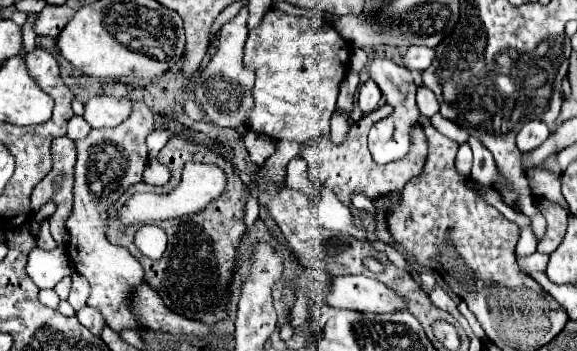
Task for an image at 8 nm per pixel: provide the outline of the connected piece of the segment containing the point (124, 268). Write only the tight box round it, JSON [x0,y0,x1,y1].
[65,102,153,332]

